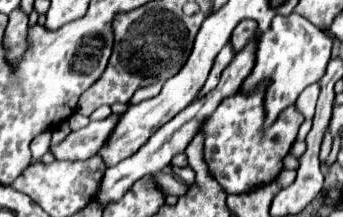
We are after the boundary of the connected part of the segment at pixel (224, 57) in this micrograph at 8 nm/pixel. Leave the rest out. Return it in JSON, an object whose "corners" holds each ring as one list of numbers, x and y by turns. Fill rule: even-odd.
{"corners":[[227,42,227,44,223,46,223,50,221,50,221,52,217,54,217,58,215,58,215,64,213,64,213,68,211,68,211,74,209,74,207,82,205,82,205,90,201,90,201,96,203,96,205,92,209,92,209,90,213,90,213,88,217,86,221,72,225,70,225,66,229,66,229,62,233,60,233,56,235,56,233,44]]}

